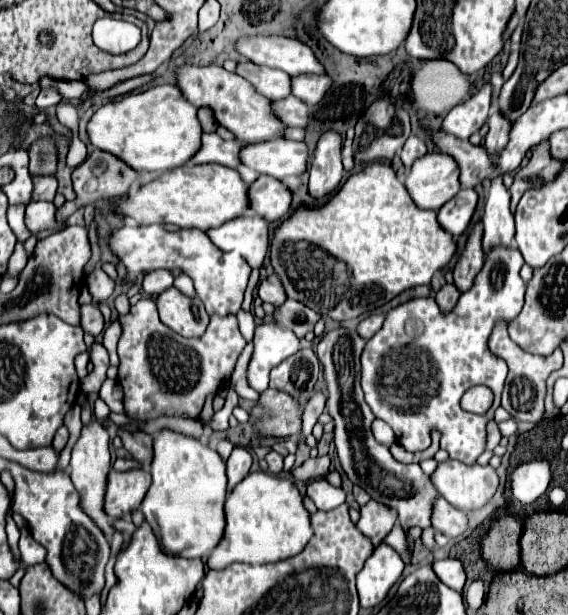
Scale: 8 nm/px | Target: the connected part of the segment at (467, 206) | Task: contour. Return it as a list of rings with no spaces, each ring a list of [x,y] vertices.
[[[463,189],[455,195],[455,199],[447,201],[447,205],[443,205],[437,211],[437,221],[443,231],[457,237],[465,233],[465,229],[469,227],[475,207],[477,207],[477,193],[473,189]]]

